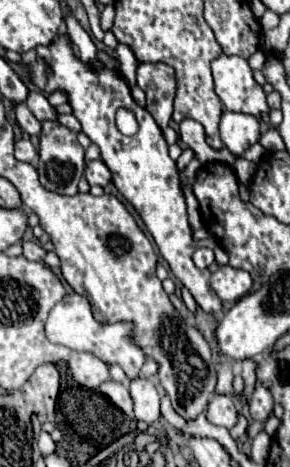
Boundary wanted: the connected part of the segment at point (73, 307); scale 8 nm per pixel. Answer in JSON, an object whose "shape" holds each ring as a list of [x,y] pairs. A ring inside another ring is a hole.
{"shape":[[[75,292],[65,294],[55,308],[51,310],[47,324],[45,324],[45,334],[53,344],[61,344],[67,346],[75,352],[91,352],[97,358],[101,358],[107,364],[119,364],[127,378],[133,380],[139,376],[141,366],[145,364],[145,352],[133,342],[131,338],[133,332],[133,324],[131,322],[115,322],[115,324],[101,324],[93,318],[91,312],[91,304],[85,296],[79,296]]]}

